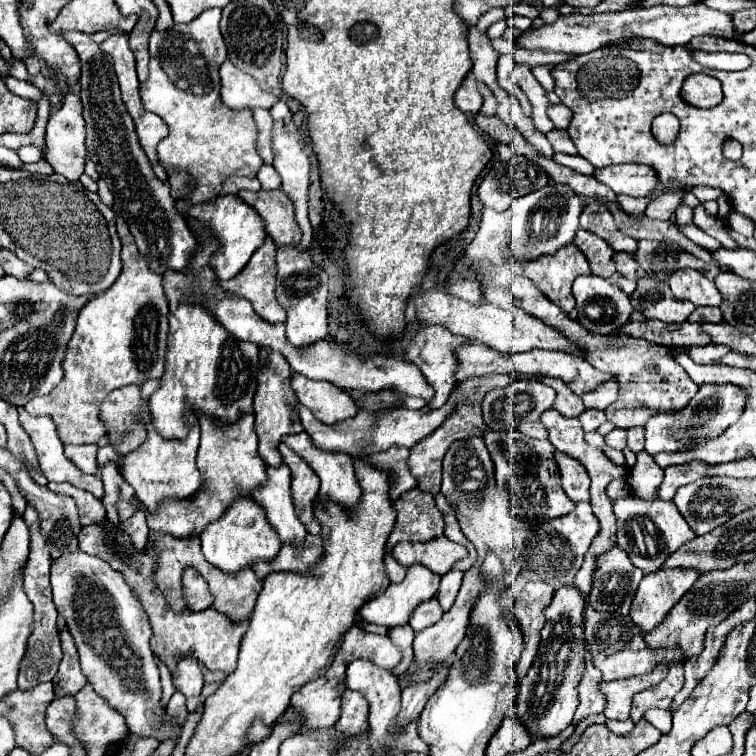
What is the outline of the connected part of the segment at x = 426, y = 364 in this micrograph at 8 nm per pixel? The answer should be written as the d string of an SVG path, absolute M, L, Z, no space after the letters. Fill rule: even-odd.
M421 326L417 330L417 334L405 344L405 350L403 350L403 358L411 364L415 364L421 374L425 376L425 380L429 382L429 386L435 390L435 396L427 402L429 408L441 408L447 398L451 396L453 388L455 388L455 370L457 370L457 360L453 356L453 350L463 342L461 336L455 336L451 334L445 326Z

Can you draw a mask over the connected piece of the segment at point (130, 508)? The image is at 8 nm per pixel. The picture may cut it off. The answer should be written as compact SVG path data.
M119 500L119 502L117 502L117 508L119 508L119 518L121 518L121 520L127 520L127 518L135 512L135 508L139 508L139 506L141 506L141 504L139 504L137 500L135 500L133 504L131 504L131 502L127 502L127 500Z

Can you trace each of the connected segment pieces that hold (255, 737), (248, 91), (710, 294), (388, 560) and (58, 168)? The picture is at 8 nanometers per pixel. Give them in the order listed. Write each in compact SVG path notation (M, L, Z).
M257 722L257 724L251 728L251 732L249 732L251 744L257 744L257 742L265 740L265 738L271 734L271 730L273 730L273 728L267 728L267 726L263 726L261 722Z
M225 60L219 68L221 76L221 102L227 108L241 110L241 108L271 108L277 102L277 96L265 92L253 76L241 72L229 60Z
M691 268L677 270L669 278L669 286L677 298L691 300L695 306L719 306L721 304L721 294L717 292L715 284L697 270L691 270Z
M391 554L385 556L385 572L387 572L387 578L395 584L405 578L405 568L399 562L395 562L395 558Z
M69 94L59 114L49 118L45 140L47 140L47 162L53 166L53 170L73 182L79 180L85 166L85 120L81 116L79 94Z

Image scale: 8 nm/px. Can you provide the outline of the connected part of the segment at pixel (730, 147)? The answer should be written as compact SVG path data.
M729 140L725 142L723 146L723 154L729 158L729 160L741 160L741 144L737 140Z

